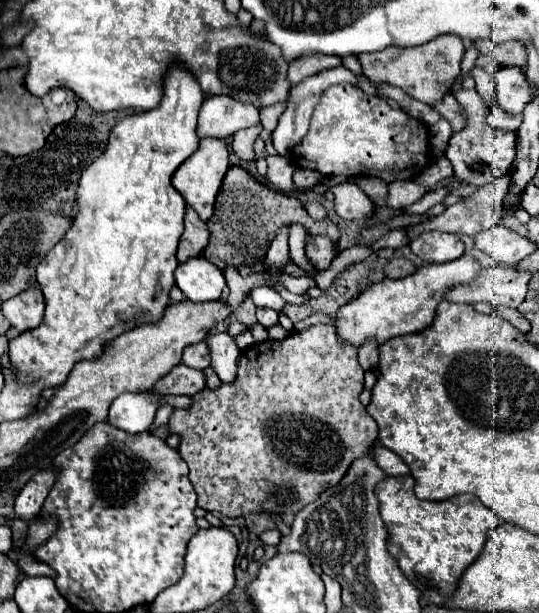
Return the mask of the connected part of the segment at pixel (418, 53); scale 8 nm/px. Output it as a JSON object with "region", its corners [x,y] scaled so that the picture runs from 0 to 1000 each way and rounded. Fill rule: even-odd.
{"region":[[[827,55],[813,59],[783,75],[768,78],[735,78],[720,75],[716,82],[705,82],[701,88],[664,88],[664,98],[672,104],[672,121],[694,137],[724,137],[746,144],[757,157],[772,160],[776,166],[787,166],[794,173],[805,173],[816,166],[853,124],[853,101],[865,85],[865,75],[857,62]]]}

